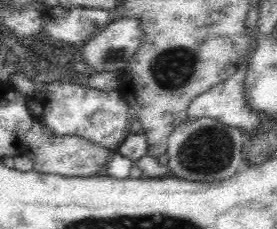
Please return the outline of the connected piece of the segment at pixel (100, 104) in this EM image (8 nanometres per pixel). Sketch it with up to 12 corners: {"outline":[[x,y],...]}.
{"outline":[[48,81],[23,94],[56,135],[111,151],[126,137],[118,89]]}

